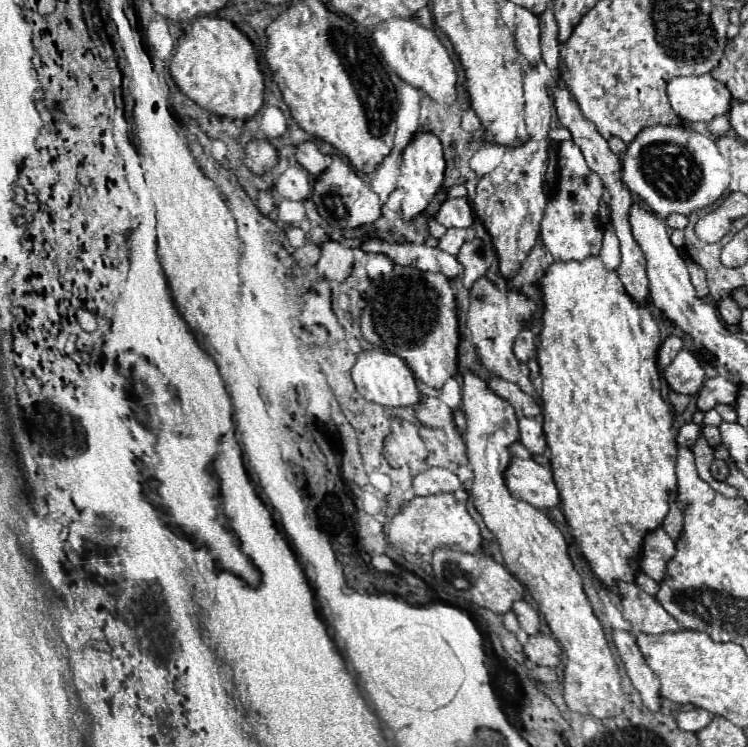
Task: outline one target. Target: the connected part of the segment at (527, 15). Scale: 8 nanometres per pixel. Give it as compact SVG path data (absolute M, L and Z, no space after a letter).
M517 8L515 16L515 44L517 52L531 64L541 60L539 50L539 18L525 8Z

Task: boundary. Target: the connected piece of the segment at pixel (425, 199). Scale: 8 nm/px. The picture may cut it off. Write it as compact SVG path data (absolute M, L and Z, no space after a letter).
M417 134L403 150L401 154L401 166L399 166L399 178L397 184L399 188L405 190L405 198L401 204L401 214L403 220L409 222L413 220L419 212L423 212L429 204L429 200L439 192L443 174L445 174L445 158L443 158L443 148L441 142L433 134Z

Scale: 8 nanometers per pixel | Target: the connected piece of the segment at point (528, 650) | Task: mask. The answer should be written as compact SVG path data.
M545 634L529 636L529 640L523 646L523 652L537 666L551 666L553 668L561 660L561 650L559 650L557 640L553 636L545 636Z

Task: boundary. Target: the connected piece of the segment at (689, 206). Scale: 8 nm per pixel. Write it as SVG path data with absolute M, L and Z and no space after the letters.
M657 124L657 126L643 128L635 136L635 140L627 146L627 150L623 152L621 166L623 166L623 170L621 170L623 184L629 188L629 192L639 196L661 218L667 218L673 212L689 216L695 210L707 208L713 202L717 202L729 186L729 168L727 168L727 162L723 160L723 156L719 154L715 140L711 140L705 134L699 134L691 128L685 128L685 126Z

